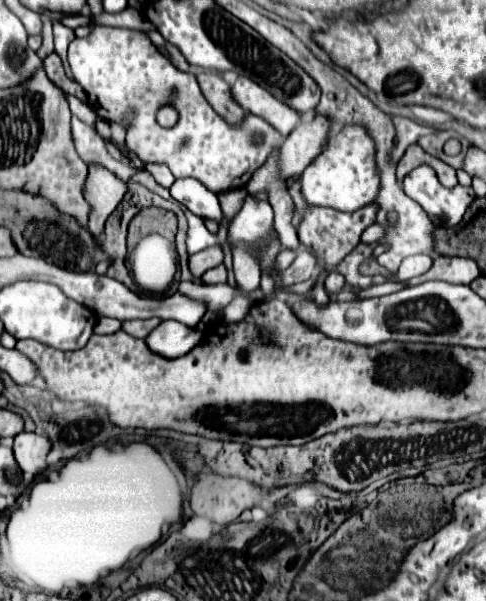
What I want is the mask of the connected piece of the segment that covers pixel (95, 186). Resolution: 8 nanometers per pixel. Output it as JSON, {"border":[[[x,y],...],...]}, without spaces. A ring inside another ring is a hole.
{"border":[[[89,164],[87,184],[83,184],[83,194],[87,196],[91,206],[91,222],[87,224],[87,228],[101,244],[103,224],[127,194],[127,184],[119,180],[113,172],[107,172],[107,168],[103,168],[101,164]]]}

